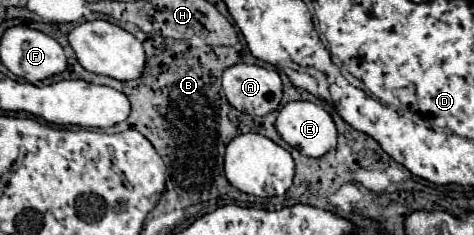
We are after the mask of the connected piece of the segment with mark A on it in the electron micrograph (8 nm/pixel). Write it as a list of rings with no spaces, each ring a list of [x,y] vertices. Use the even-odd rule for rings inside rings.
[[[233,65],[223,71],[223,91],[237,111],[247,115],[267,115],[279,107],[281,77],[275,69]]]

